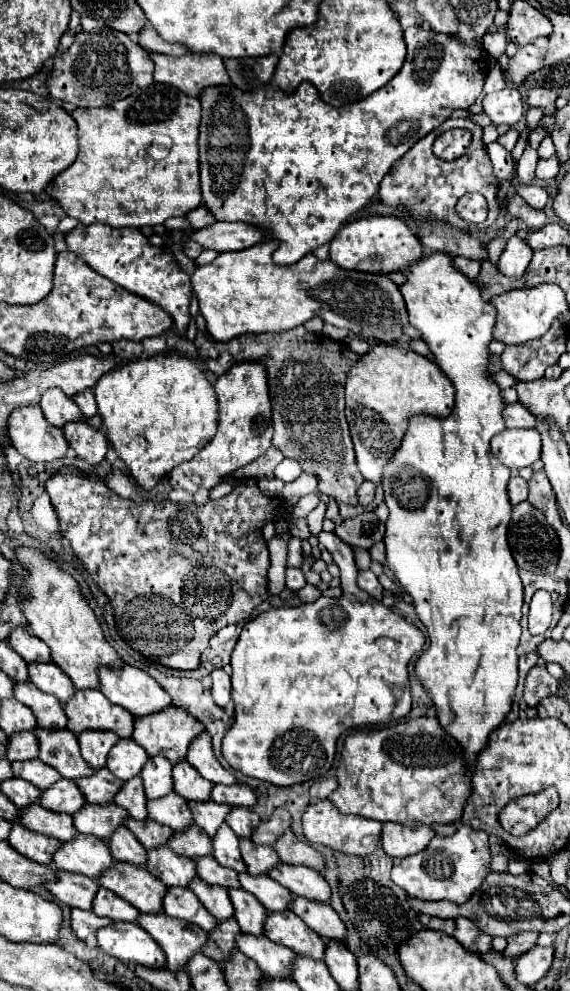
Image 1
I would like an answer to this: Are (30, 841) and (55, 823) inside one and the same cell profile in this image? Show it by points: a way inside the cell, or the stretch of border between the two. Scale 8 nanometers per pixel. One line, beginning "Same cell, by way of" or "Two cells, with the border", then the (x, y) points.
Two cells, with the border (17, 822), (30, 831), (56, 838), (62, 843)

